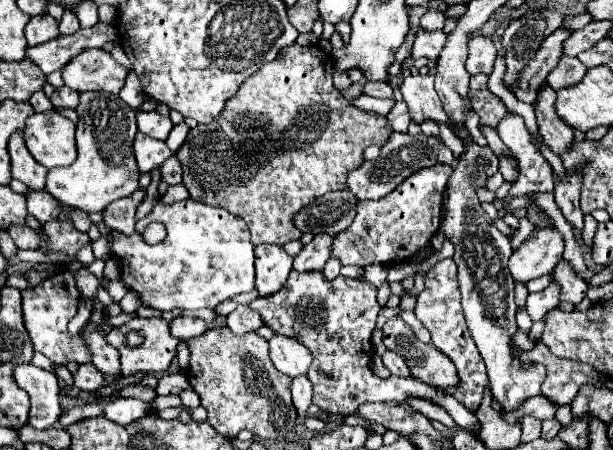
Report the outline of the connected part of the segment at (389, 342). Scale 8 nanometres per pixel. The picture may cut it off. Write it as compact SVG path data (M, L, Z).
M397 315L393 319L389 319L385 325L383 325L383 343L387 345L389 351L395 351L397 355L401 355L411 371L411 377L415 379L421 379L423 383L427 385L433 385L437 389L447 389L447 387L457 387L459 385L459 375L457 375L457 369L455 369L455 363L441 351L437 349L431 349L427 345L423 345L415 333L411 331L411 327Z

